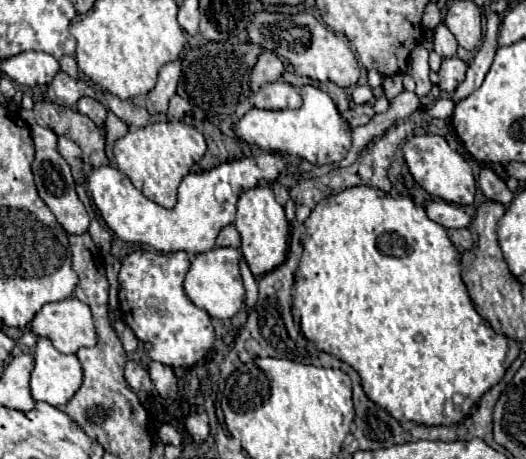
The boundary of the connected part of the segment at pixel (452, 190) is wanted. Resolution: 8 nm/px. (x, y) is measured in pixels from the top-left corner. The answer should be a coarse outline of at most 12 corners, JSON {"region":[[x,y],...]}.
{"region":[[442,136],[402,150],[428,194],[458,206],[476,196],[474,172]]}

